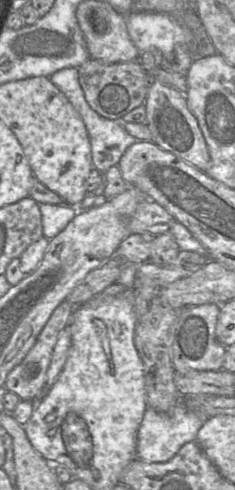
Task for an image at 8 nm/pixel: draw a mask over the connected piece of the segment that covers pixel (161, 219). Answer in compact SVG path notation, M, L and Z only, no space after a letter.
M150 199L142 200L129 222L129 233L160 235L168 232L175 219L161 205Z

